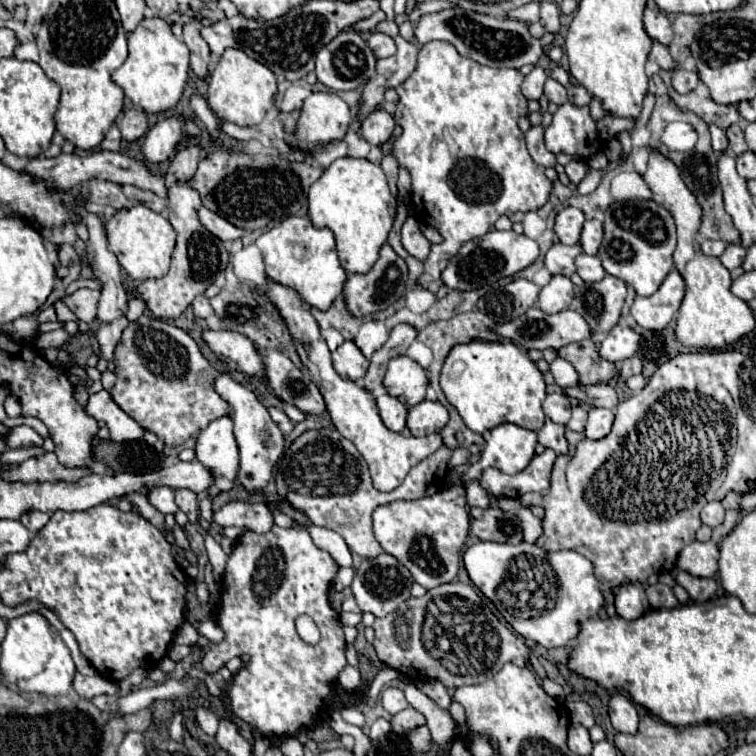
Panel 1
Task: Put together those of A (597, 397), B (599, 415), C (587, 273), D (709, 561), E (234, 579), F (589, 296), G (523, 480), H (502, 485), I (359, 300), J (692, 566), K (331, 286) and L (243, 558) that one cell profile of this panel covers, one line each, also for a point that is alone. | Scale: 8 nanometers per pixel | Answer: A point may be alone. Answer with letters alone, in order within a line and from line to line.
A
B
C
D J
E L
F
G H
I
K

